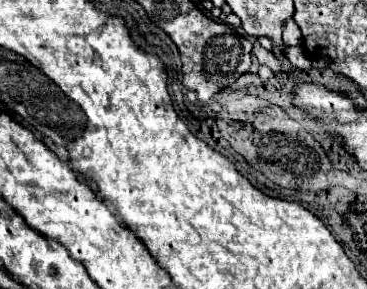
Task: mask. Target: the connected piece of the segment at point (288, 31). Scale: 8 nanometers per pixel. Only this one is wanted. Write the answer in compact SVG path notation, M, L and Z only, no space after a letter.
M293 19L285 21L285 27L283 27L283 41L287 45L301 45L301 31L297 27L297 23Z

